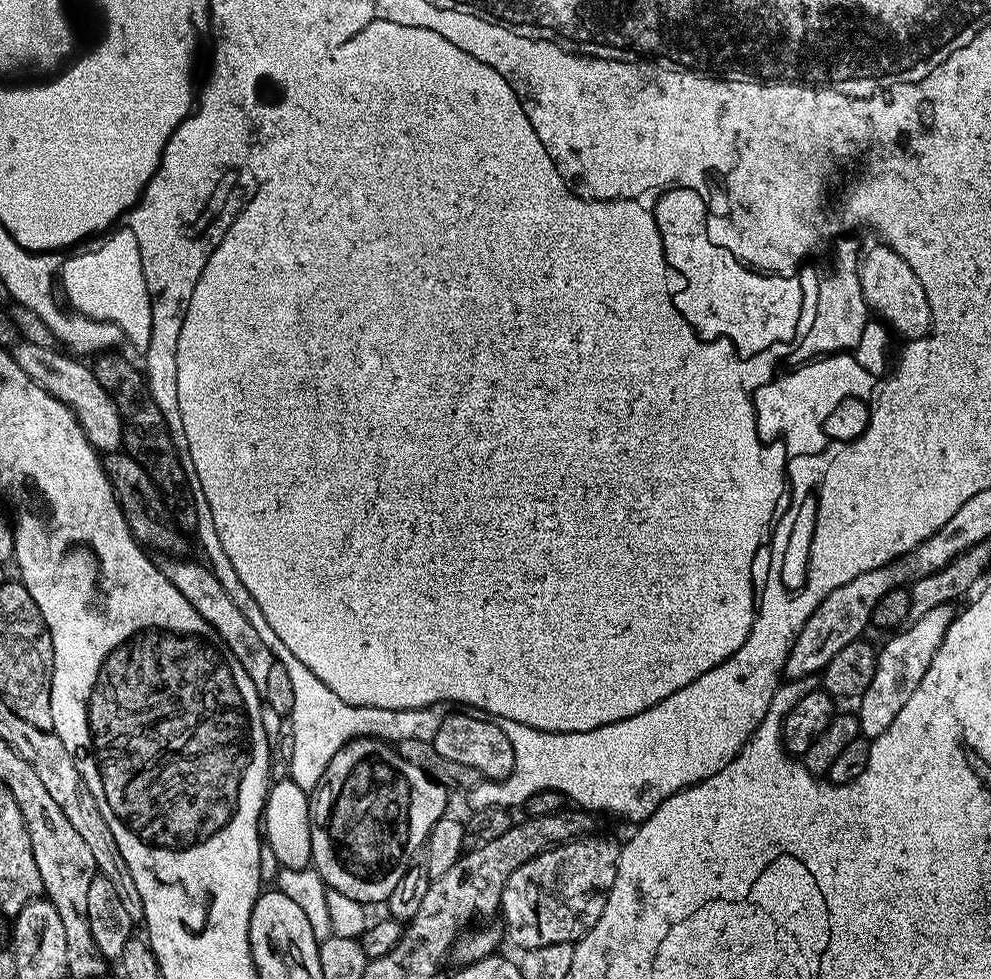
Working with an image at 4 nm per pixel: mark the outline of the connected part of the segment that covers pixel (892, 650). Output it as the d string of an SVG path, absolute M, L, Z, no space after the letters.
M952 604L934 606L934 610L926 610L926 614L915 617L909 628L902 629L897 636L892 636L884 645L879 645L874 678L858 698L860 731L865 737L881 736L890 722L894 722L894 718L902 714L902 706L910 702L914 690L922 686L922 678L926 678L926 670L930 670L934 662L934 654L938 654L938 646L942 646L946 632L958 615L957 609L954 609Z

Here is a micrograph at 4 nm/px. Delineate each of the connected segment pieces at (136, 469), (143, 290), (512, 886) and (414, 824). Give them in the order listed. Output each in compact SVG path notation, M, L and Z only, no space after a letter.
M123 450L107 453L103 457L103 462L112 488L116 491L116 501L120 503L122 514L141 545L147 546L149 549L157 548L158 551L164 552L160 554L171 554L176 558L183 557L187 553L184 551L187 550L188 544L179 536L181 533L174 523L173 513L160 489L150 478L148 471L133 456L129 456Z
M126 226L112 233L100 246L88 248L72 255L61 263L59 281L69 300L69 307L91 320L116 324L121 335L138 350L147 352L153 334L152 296L138 240Z
M589 834L568 844L560 844L557 848L549 848L541 856L535 856L530 862L514 870L514 874L510 874L500 895L498 912L501 917L504 915L503 927L506 929L507 939L509 936L517 944L517 949L575 942L592 929L594 922L598 922L618 874L621 845L596 835Z
M370 736L352 740L330 758L310 804L312 864L325 885L338 890L338 894L346 894L346 898L354 898L365 906L383 905L425 847L434 822L449 811L448 796L449 789L418 770L418 766L406 762L389 741L374 740Z

